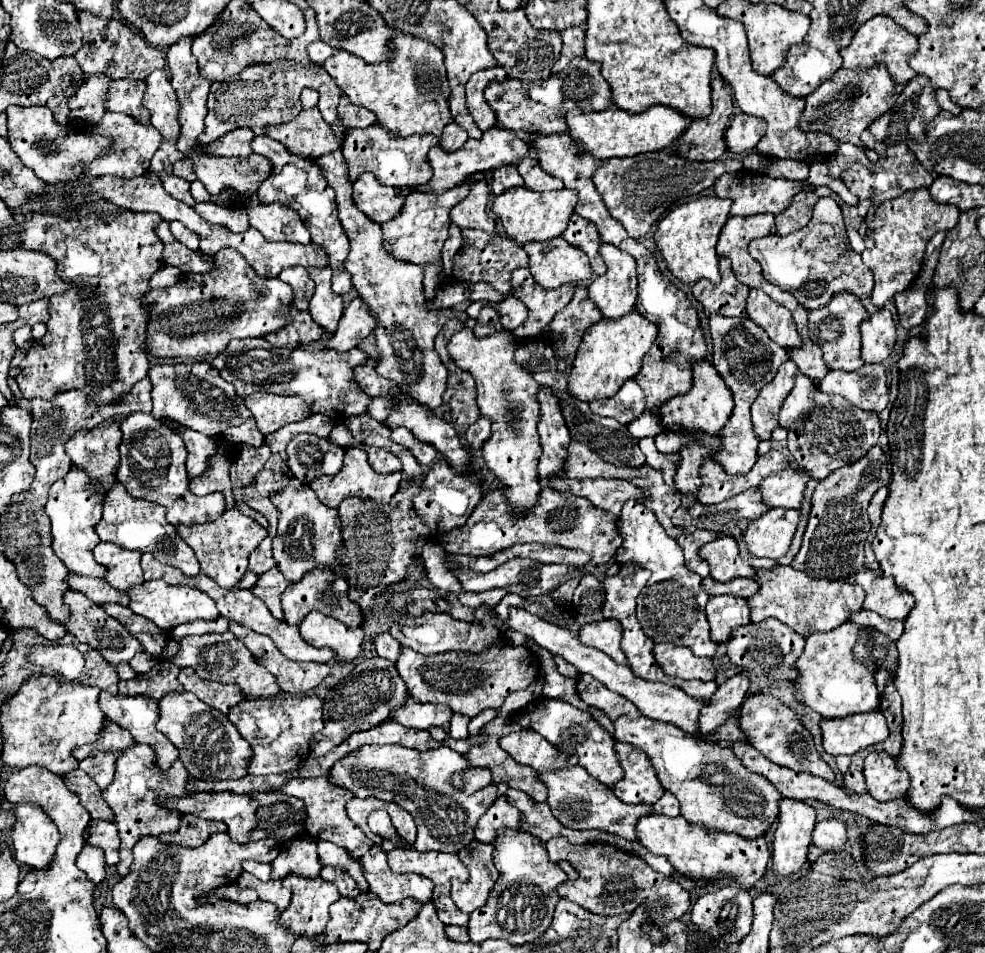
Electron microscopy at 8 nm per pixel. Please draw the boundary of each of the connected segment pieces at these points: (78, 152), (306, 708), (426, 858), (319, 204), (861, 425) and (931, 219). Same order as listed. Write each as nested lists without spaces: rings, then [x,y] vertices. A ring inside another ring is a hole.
[[[10,106],[8,114],[8,142],[24,166],[32,168],[38,178],[50,184],[68,184],[76,182],[82,172],[82,162],[94,160],[102,152],[110,150],[110,138],[98,134],[86,134],[72,126],[60,126],[54,122],[50,108],[44,106]]]
[[[290,696],[266,700],[242,700],[232,706],[228,720],[238,728],[240,736],[248,740],[254,758],[248,764],[248,774],[284,774],[306,760],[310,752],[310,738],[324,728],[322,700],[318,696]]]
[[[396,848],[392,852],[388,852],[388,864],[392,868],[392,872],[396,874],[404,874],[404,872],[416,872],[416,874],[422,874],[426,878],[430,878],[436,888],[434,888],[434,896],[432,896],[432,902],[434,906],[438,908],[438,916],[444,924],[456,924],[456,926],[466,926],[470,916],[468,914],[462,914],[458,912],[458,908],[454,906],[454,902],[450,900],[450,880],[458,878],[458,880],[464,880],[468,882],[470,874],[468,874],[468,868],[460,862],[458,854],[444,854],[444,852],[418,852],[418,850],[410,850],[410,848]]]
[[[256,136],[252,140],[252,150],[256,154],[266,156],[272,164],[274,170],[258,188],[258,200],[260,204],[272,204],[272,202],[280,202],[292,210],[296,210],[300,214],[300,218],[304,220],[306,228],[312,234],[312,242],[322,246],[328,252],[330,258],[330,268],[332,268],[332,290],[336,294],[346,294],[352,290],[352,280],[350,274],[344,268],[344,260],[348,256],[348,236],[342,230],[342,224],[338,220],[338,212],[336,212],[336,200],[334,200],[334,190],[328,186],[328,182],[324,180],[320,168],[316,166],[314,160],[302,160],[300,156],[290,156],[286,152],[286,148],[282,148],[282,144],[278,144],[276,140],[270,140],[268,136]]]
[[[802,374],[794,376],[794,390],[780,410],[780,426],[788,432],[788,450],[798,466],[818,480],[824,480],[844,464],[860,460],[874,444],[878,444],[880,436],[878,414],[862,412],[848,400],[842,400],[842,396],[820,392],[816,384]]]
[[[926,188],[904,192],[898,198],[886,200],[869,209],[866,222],[876,246],[872,250],[864,250],[862,260],[874,274],[874,306],[882,308],[886,300],[906,290],[914,282],[916,274],[920,272],[928,240],[940,230],[952,230],[954,224],[958,224],[958,216],[958,208],[954,208],[952,204],[936,204]]]

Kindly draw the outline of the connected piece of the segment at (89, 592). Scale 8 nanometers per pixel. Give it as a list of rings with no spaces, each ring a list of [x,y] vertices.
[[[68,572],[66,582],[70,584],[70,590],[82,592],[84,596],[88,596],[96,604],[118,602],[122,606],[128,606],[128,602],[130,602],[126,592],[118,592],[118,590],[110,588],[110,584],[106,584],[106,580],[100,580],[100,578],[84,578],[74,572]]]

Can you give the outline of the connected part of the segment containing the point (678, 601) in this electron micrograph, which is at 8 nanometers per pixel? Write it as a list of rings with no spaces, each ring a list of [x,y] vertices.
[[[638,502],[626,504],[618,520],[618,528],[622,532],[624,544],[616,552],[616,560],[640,564],[642,568],[652,572],[652,578],[640,592],[636,606],[636,618],[642,624],[644,632],[654,642],[682,644],[688,646],[698,656],[714,658],[718,642],[710,638],[710,624],[704,612],[710,594],[702,588],[702,578],[686,568],[682,550],[678,548],[676,540],[664,532],[654,512]]]

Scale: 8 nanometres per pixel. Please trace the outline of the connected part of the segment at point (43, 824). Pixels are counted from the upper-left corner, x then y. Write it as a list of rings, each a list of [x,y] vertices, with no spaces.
[[[20,804],[14,812],[18,816],[18,824],[14,824],[12,830],[16,860],[34,870],[46,870],[60,842],[58,830],[46,814],[38,812],[38,808],[30,808],[30,804]]]

